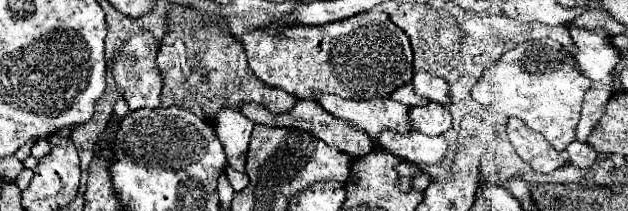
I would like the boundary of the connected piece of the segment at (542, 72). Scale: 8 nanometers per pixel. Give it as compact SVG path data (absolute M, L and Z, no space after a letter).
M543 38L517 44L481 76L471 90L471 96L475 98L475 104L479 104L473 114L487 120L493 128L493 156L485 159L519 157L506 134L506 122L511 117L521 118L529 128L543 134L555 150L565 150L575 140L583 96L589 90L591 80L575 72L573 64L573 56L559 42Z

